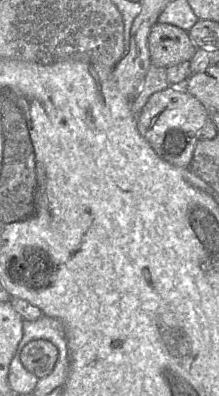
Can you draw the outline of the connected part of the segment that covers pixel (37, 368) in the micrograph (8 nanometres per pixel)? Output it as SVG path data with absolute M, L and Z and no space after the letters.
M32 340L25 345L20 354L23 366L37 378L48 376L58 359L58 349L50 341Z

